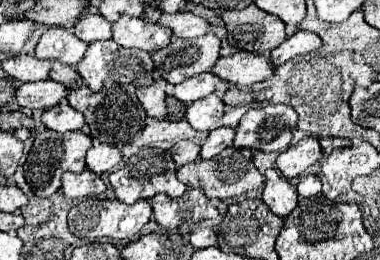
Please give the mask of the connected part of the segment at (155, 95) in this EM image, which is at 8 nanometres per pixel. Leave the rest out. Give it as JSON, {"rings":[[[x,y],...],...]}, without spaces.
{"rings":[[[157,77],[153,81],[153,85],[147,85],[147,87],[139,87],[137,89],[137,97],[143,105],[143,109],[147,111],[149,117],[153,119],[167,119],[167,105],[165,105],[165,85],[167,81]]]}

